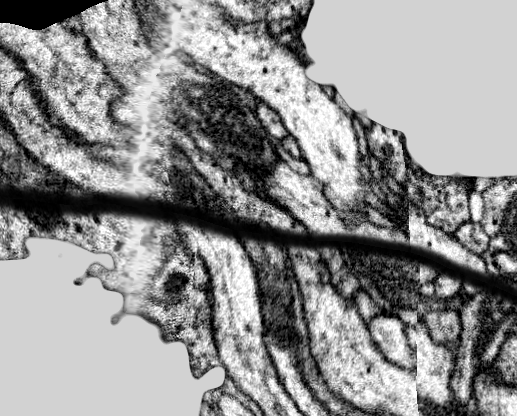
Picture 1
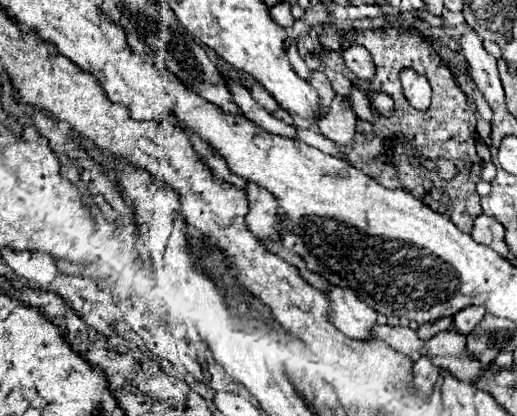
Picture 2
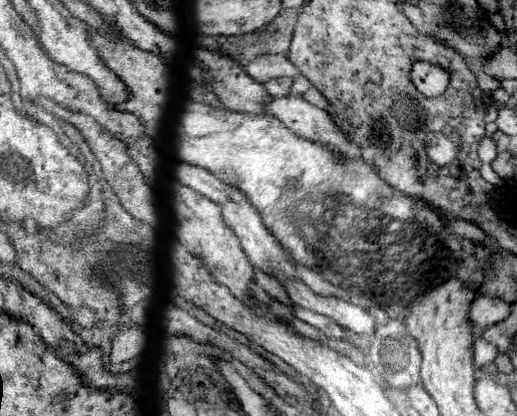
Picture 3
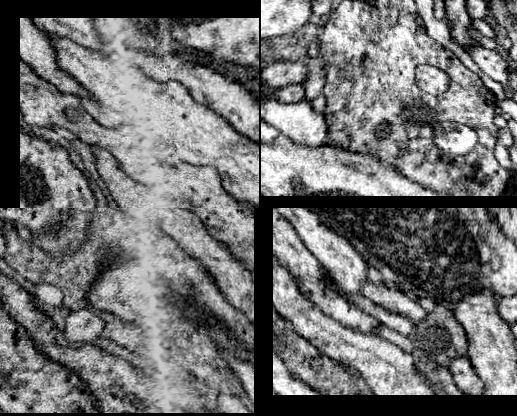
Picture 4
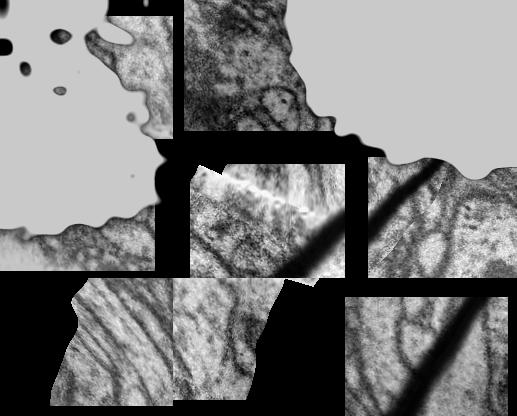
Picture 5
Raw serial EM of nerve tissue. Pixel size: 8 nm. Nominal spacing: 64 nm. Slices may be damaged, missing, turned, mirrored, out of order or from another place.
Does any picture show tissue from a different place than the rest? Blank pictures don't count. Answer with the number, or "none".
none

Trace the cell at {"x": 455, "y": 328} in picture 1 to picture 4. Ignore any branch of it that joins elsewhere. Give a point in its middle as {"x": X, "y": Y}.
{"x": 463, "y": 372}

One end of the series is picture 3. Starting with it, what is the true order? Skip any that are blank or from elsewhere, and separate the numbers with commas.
3, 4, 2, 5, 1

